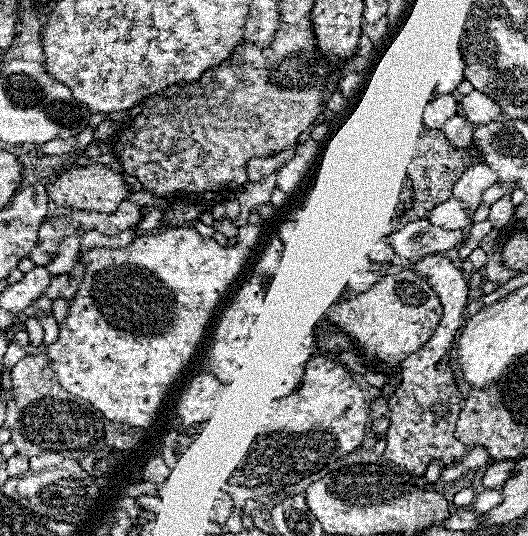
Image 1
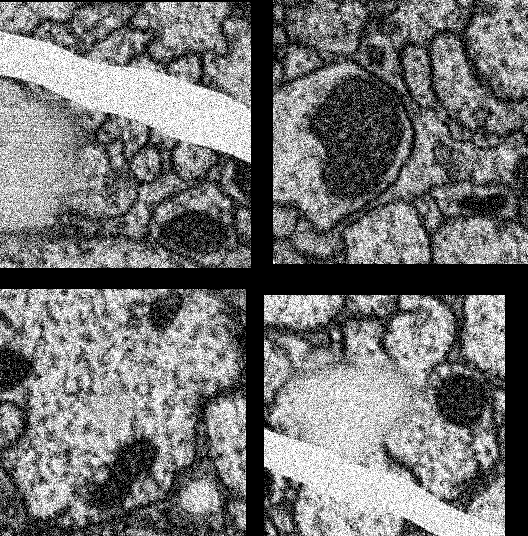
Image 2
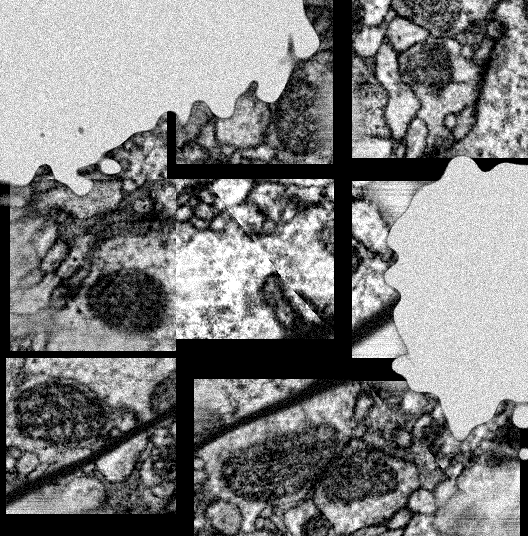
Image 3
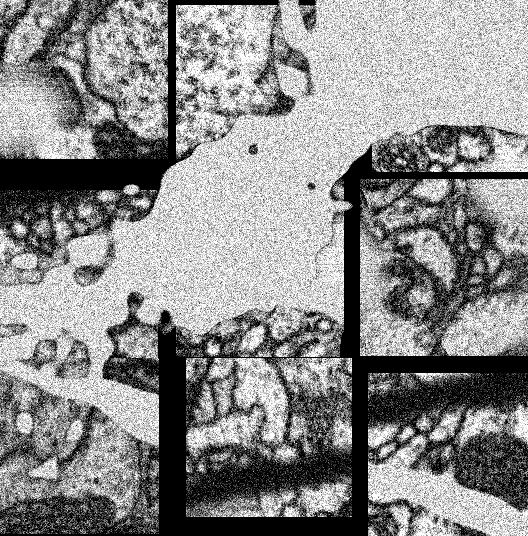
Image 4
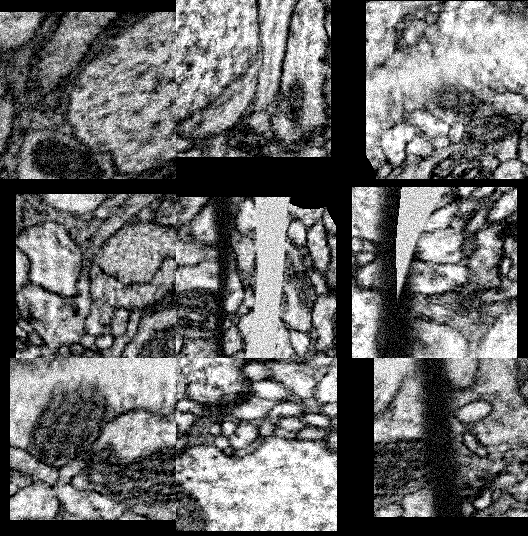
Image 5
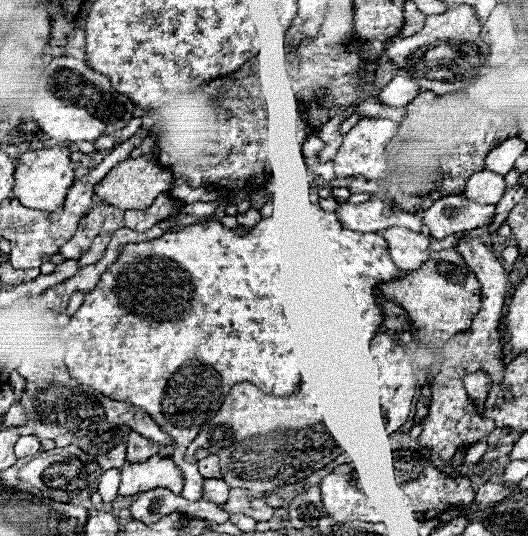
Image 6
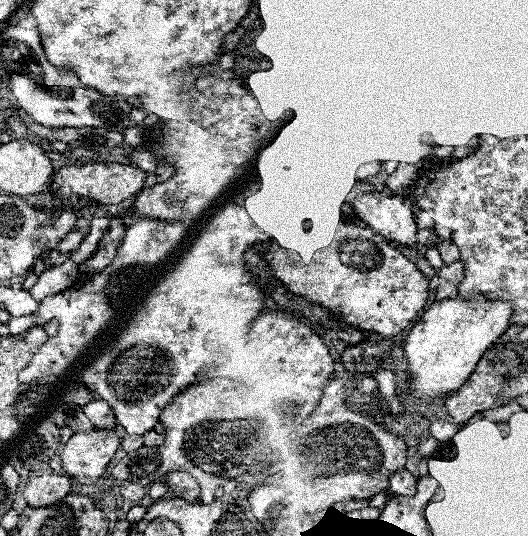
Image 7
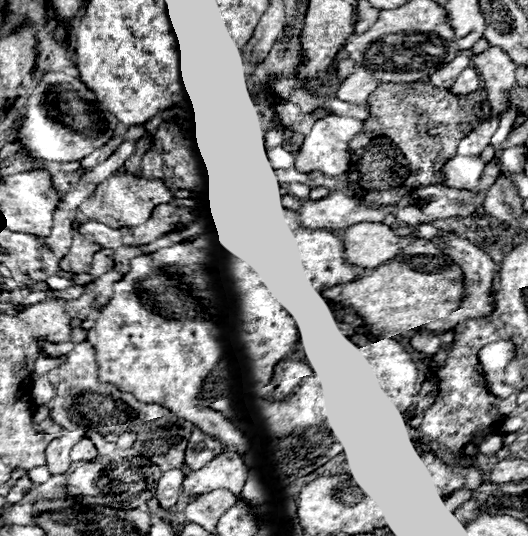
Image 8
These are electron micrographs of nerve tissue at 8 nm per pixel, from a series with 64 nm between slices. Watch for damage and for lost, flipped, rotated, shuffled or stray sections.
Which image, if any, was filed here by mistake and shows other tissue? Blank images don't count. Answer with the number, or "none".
2

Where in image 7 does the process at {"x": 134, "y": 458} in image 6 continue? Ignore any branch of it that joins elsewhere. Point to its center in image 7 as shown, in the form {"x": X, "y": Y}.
{"x": 101, "y": 415}

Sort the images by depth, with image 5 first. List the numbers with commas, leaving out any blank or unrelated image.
5, 8, 6, 1, 4, 3, 7

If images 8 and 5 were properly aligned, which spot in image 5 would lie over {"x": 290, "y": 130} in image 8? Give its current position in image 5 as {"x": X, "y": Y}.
{"x": 296, "y": 364}

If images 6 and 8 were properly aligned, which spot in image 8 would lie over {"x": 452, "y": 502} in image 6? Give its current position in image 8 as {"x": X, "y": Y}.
{"x": 460, "y": 484}

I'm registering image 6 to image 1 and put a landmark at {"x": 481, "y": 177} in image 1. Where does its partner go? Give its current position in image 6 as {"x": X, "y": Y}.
{"x": 508, "y": 149}

